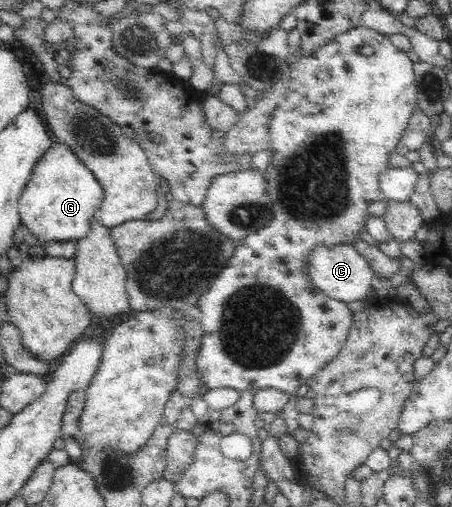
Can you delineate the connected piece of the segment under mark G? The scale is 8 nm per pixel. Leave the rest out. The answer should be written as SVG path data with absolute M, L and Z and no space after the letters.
M51 144L39 158L31 177L20 194L18 208L20 222L44 243L51 241L78 241L87 236L91 218L99 209L104 193L99 182L83 167L68 147Z

